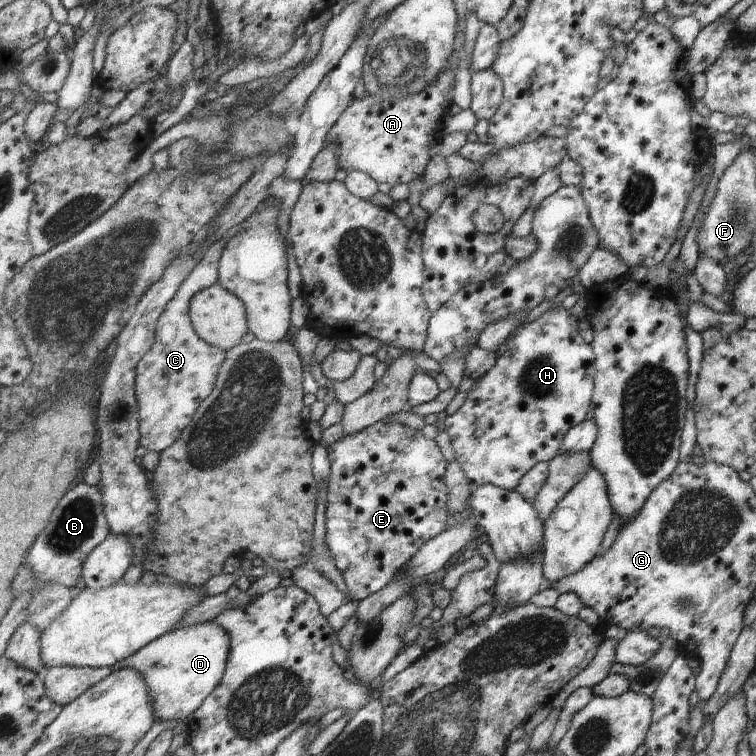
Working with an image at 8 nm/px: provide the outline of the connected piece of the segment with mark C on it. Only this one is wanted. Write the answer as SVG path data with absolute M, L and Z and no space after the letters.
M229 240L219 241L206 250L203 260L193 268L189 278L185 280L183 286L179 288L177 296L171 300L165 312L161 315L157 326L156 343L144 359L136 368L136 396L140 404L140 445L149 450L155 450L159 453L173 446L180 439L182 432L187 428L195 418L197 410L201 403L213 392L218 382L221 367L224 366L227 351L222 348L210 345L208 341L201 340L193 326L190 307L193 297L201 290L217 284L219 280L218 270L220 260L225 246Z

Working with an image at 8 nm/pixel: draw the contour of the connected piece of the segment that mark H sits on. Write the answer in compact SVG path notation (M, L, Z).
M562 306L548 309L542 313L535 321L525 324L516 330L515 336L509 341L507 351L497 358L493 368L481 379L475 381L473 386L466 392L467 396L463 405L453 415L440 417L440 428L449 434L451 438L452 450L456 453L456 460L462 467L463 473L471 483L477 486L485 484L493 484L503 489L516 490L521 480L538 464L547 462L555 458L559 452L561 440L571 428L576 427L579 422L583 421L587 410L589 410L589 400L591 397L591 388L595 388L595 382L592 381L594 374L593 354L591 354L592 346L585 344L579 334L577 334L577 320L573 318L573 314L569 310L565 310Z

